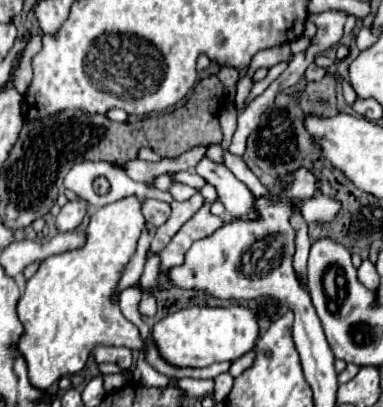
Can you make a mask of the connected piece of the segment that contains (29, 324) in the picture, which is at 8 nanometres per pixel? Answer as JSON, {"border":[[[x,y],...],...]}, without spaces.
{"border":[[[130,196],[124,200],[118,200],[114,204],[108,204],[104,208],[98,208],[90,216],[90,224],[86,228],[88,242],[80,250],[64,252],[58,256],[50,256],[42,262],[40,270],[34,278],[28,280],[26,290],[18,302],[18,316],[24,324],[24,334],[20,336],[16,350],[24,356],[28,366],[28,378],[30,384],[38,390],[48,390],[54,382],[58,382],[66,374],[76,374],[80,368],[84,368],[90,352],[98,344],[106,346],[126,346],[130,350],[142,348],[142,338],[138,328],[124,318],[118,306],[118,282],[126,270],[126,264],[130,262],[132,254],[136,252],[136,242],[140,238],[140,232],[144,228],[144,216],[140,212],[140,198]]]}

